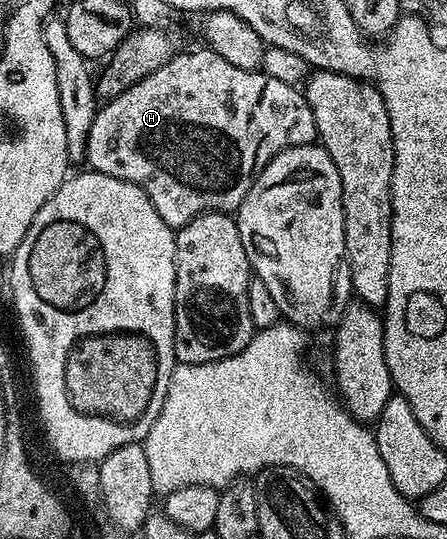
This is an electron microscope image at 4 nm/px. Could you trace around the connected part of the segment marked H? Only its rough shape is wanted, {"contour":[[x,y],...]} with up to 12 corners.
{"contour":[[178,52],[91,122],[176,230],[316,140],[300,87]]}

